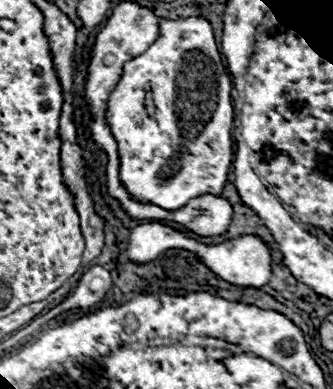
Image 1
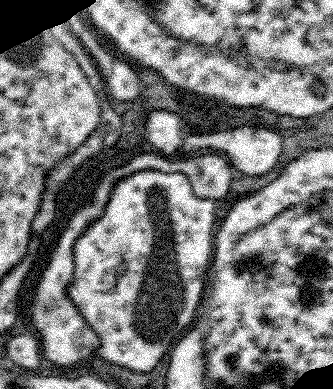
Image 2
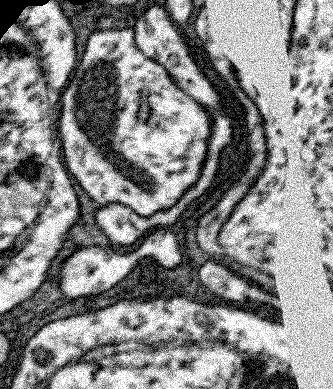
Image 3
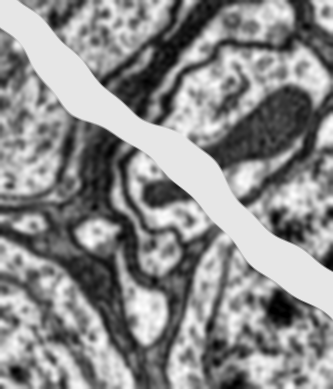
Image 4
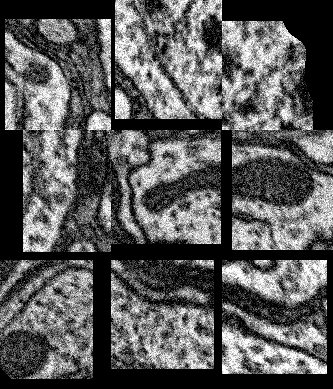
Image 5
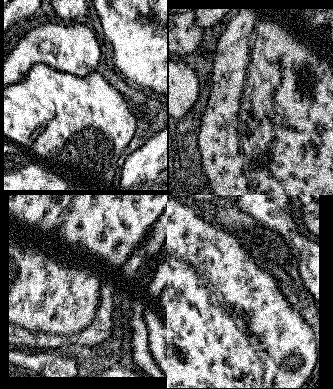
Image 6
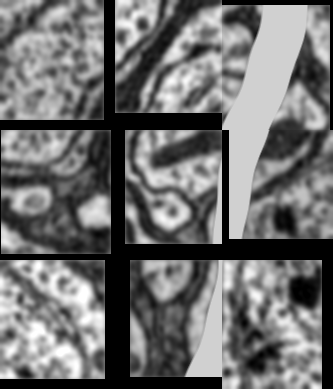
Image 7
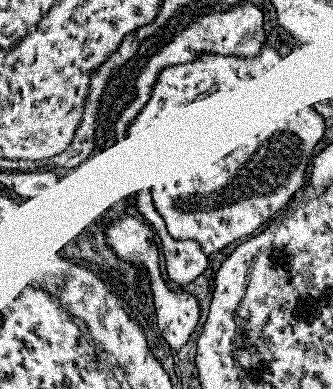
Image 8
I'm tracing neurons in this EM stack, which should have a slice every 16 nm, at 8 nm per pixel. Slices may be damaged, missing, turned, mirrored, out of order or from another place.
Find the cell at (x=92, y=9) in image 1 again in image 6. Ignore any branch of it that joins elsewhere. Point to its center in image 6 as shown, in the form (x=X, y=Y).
(x=69, y=5)

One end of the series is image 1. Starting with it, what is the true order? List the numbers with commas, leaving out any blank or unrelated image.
1, 3, 7, 8, 2, 4, 5, 6

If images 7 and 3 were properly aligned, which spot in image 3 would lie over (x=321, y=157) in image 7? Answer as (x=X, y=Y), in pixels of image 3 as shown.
(x=53, y=92)

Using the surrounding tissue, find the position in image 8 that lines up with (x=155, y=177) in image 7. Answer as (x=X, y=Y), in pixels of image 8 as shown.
(x=178, y=223)

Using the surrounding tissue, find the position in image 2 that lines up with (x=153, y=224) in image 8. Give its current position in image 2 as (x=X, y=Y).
(x=166, y=162)

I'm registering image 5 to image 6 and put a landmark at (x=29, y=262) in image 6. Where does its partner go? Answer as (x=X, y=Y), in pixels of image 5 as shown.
(x=57, y=342)

